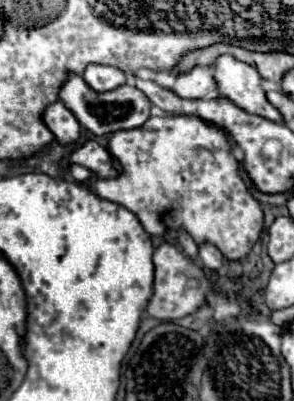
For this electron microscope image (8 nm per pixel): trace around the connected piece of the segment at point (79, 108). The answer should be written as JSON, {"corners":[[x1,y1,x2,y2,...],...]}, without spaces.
{"corners":[[71,73,65,87,61,89,61,101,65,103,65,107,69,107,69,111,73,111,73,115,77,117,77,121,87,127,91,133,95,135,109,135,121,129,135,129,141,127,147,119,149,119,149,109,151,109,151,101,149,97,139,91,133,85,121,85,113,91,107,93,95,93,83,79,81,75]]}

